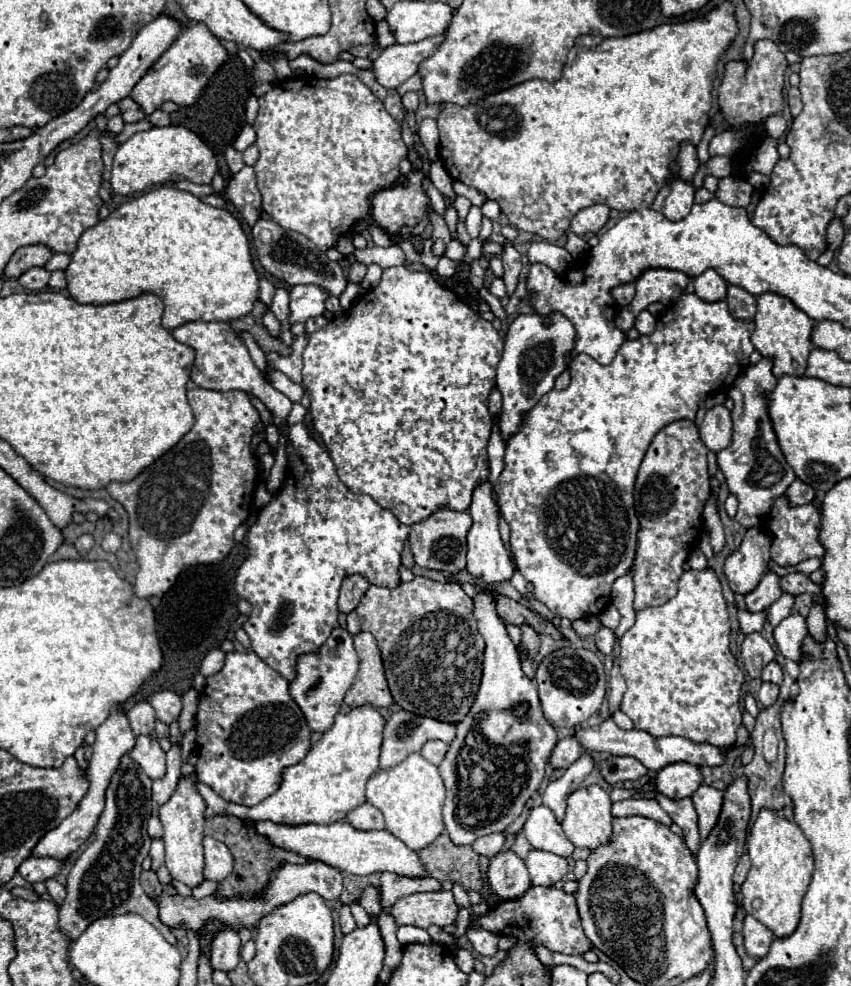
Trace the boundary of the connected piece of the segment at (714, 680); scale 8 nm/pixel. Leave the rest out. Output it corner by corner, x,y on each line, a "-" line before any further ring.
706,568
702,572
686,570
680,578
678,594
670,602
666,602
664,606
656,606
656,608
644,608
636,614
636,624
620,638
620,672
622,672
622,676
626,680
626,686
628,686
626,694
624,694
624,700
622,700
622,712
634,722
636,730
646,730
646,732
650,732
652,736
658,736
658,738
660,736
682,736
682,738
688,738
692,742
710,742
710,744
720,746
720,748
726,748
726,746
734,744
736,728
742,724
742,712
740,712
738,700
740,700
740,688
742,688
742,682
744,682
744,674
738,668
736,658
730,652
728,610
726,610
726,602
722,598
720,582
718,582
716,574
710,568

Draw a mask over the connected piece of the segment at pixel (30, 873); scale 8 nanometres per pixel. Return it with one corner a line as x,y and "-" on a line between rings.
30,856
28,860
24,860
24,864
18,868
18,872
28,880
28,882
44,882
48,878
54,878
62,872
64,862
58,858
50,858
50,856

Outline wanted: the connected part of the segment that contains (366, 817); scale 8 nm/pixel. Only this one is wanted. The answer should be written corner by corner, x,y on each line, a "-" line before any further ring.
364,802
362,806
350,810
344,818
348,824
352,824
356,830
382,830
384,828
384,816
378,808

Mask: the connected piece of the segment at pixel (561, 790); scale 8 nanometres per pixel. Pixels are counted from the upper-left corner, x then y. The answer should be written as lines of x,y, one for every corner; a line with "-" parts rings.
582,754
558,780
550,782
548,788
544,790
542,794
542,804
548,806
558,820
564,818
564,812
566,812
566,800
568,796
578,790
578,786
582,784
582,780
592,772
594,768
594,762
590,756

